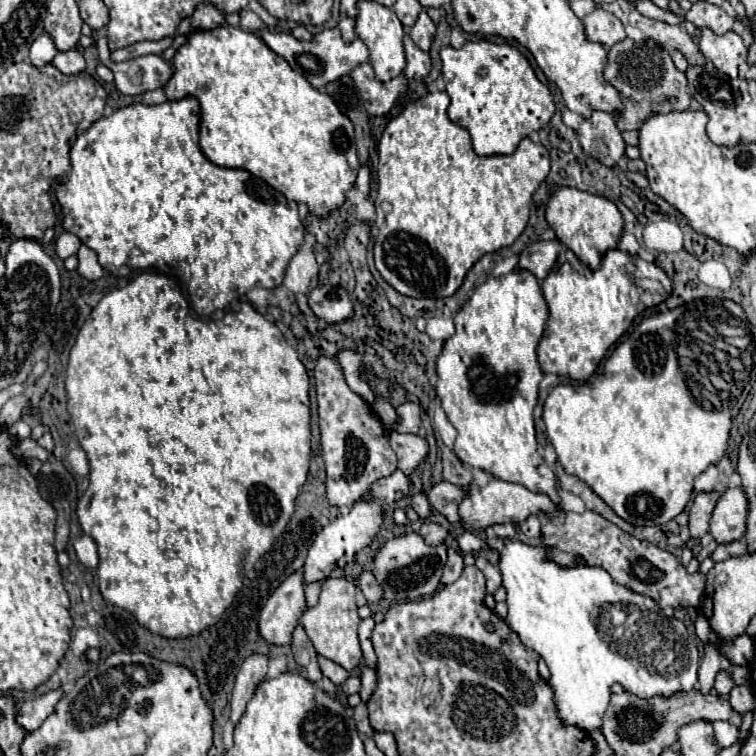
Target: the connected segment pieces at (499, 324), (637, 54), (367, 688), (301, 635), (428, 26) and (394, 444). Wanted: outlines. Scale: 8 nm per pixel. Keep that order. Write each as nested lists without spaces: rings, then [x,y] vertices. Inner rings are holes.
[[[510,271],[500,279],[488,277],[474,289],[468,305],[454,317],[456,333],[444,343],[444,349],[438,357],[436,395],[450,423],[456,427],[458,435],[454,441],[454,453],[462,463],[482,469],[496,479],[520,483],[530,491],[546,493],[554,505],[560,507],[558,479],[538,453],[535,419],[532,417],[538,401],[538,383],[542,379],[536,347],[546,329],[546,321],[548,305],[532,273]]]
[[[624,39],[608,49],[608,63],[604,69],[604,79],[620,91],[622,109],[614,113],[614,121],[620,131],[640,129],[646,115],[652,113],[668,113],[668,111],[684,111],[690,105],[690,95],[686,87],[686,75],[678,71],[672,63],[668,51],[660,45],[636,43],[632,39]]]
[[[364,667],[364,669],[362,669],[360,679],[362,679],[360,697],[362,697],[362,701],[366,701],[366,699],[372,695],[374,687],[376,687],[376,671],[374,671],[374,669],[370,669],[370,667]]]
[[[298,625],[298,629],[294,629],[294,637],[292,637],[292,653],[294,653],[294,661],[308,669],[308,679],[318,683],[323,678],[318,667],[318,653],[312,645],[312,641],[308,639],[308,635],[304,633],[302,625]]]
[[[426,11],[420,13],[418,21],[416,21],[414,27],[408,31],[408,35],[410,35],[410,39],[412,39],[422,51],[428,51],[428,49],[430,49],[432,39],[434,39],[434,35],[436,35],[436,25],[432,23],[432,19],[428,17]]]
[[[396,431],[390,433],[390,447],[398,457],[398,469],[402,469],[404,475],[410,475],[428,453],[426,437],[402,435]]]

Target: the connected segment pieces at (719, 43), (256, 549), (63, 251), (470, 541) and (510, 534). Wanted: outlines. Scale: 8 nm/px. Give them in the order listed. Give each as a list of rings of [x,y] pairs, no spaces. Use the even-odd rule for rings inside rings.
[[[704,27],[704,29],[700,29],[698,47],[700,47],[700,53],[704,55],[704,59],[712,61],[718,71],[722,71],[730,77],[738,77],[740,65],[746,63],[748,49],[734,31],[716,35]]]
[[[142,273],[130,285],[106,293],[92,309],[70,351],[66,393],[76,437],[92,463],[90,485],[78,501],[76,513],[84,533],[88,533],[98,545],[98,587],[104,601],[126,609],[140,625],[162,637],[198,635],[216,623],[232,605],[242,587],[244,565],[254,565],[270,551],[274,539],[284,533],[294,515],[298,489],[306,483],[310,461],[310,401],[308,375],[296,349],[288,345],[282,331],[250,303],[242,303],[238,311],[226,311],[222,319],[200,319],[192,315],[180,287],[166,275]]]
[[[62,233],[56,241],[54,241],[54,251],[60,259],[68,259],[70,255],[74,255],[80,247],[80,239],[74,233]]]
[[[464,531],[462,535],[458,535],[458,537],[456,537],[456,541],[458,541],[460,551],[464,551],[464,553],[478,552],[483,549],[492,549],[486,541],[482,541],[482,539],[474,537],[474,535],[466,535],[466,531]]]
[[[513,523],[498,524],[489,527],[485,531],[487,540],[493,540],[496,538],[513,538],[517,534],[518,530],[516,525]]]

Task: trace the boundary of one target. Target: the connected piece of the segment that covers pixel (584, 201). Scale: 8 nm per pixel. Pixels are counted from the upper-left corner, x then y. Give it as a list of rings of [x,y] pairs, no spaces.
[[[560,187],[550,193],[550,199],[546,203],[546,221],[554,229],[558,241],[572,249],[576,257],[590,269],[596,269],[602,261],[602,255],[618,245],[624,225],[622,215],[612,201],[574,187]]]

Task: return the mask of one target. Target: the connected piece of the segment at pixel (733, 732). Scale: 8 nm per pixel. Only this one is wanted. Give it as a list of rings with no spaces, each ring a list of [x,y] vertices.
[[[714,721],[714,737],[720,747],[730,747],[738,739],[738,729],[726,721]]]

